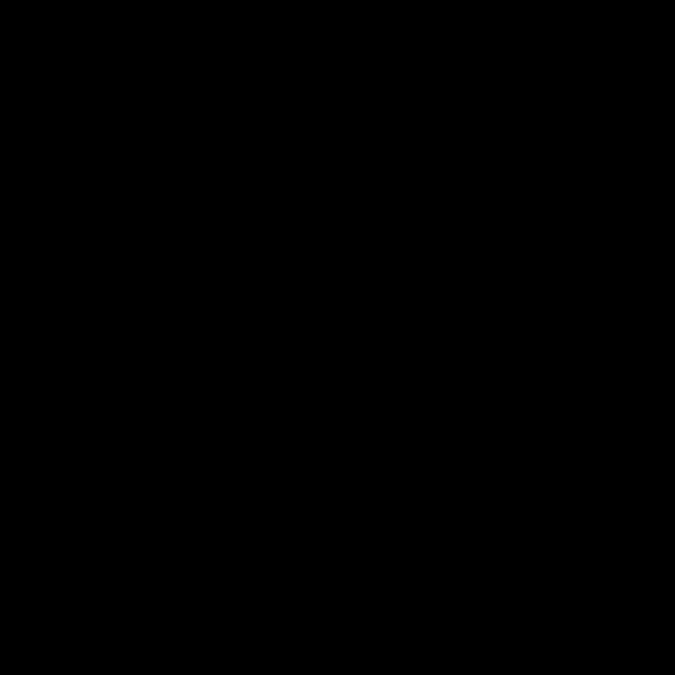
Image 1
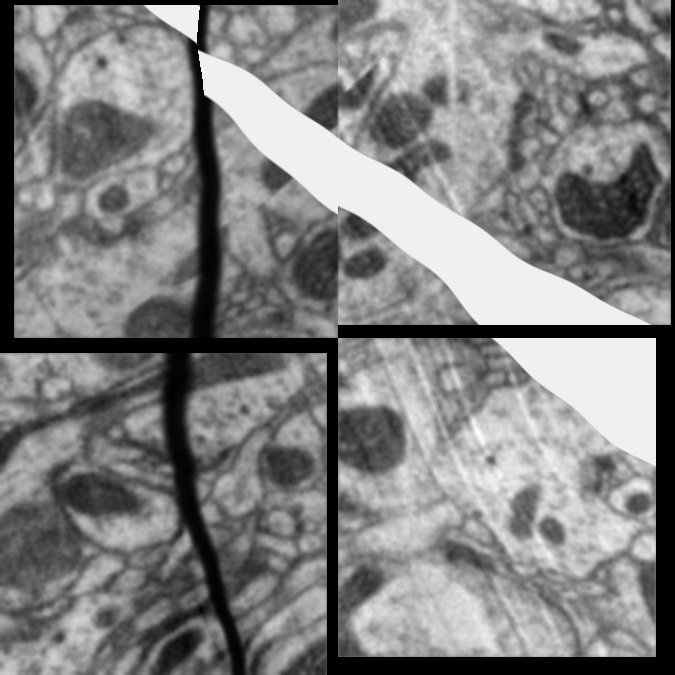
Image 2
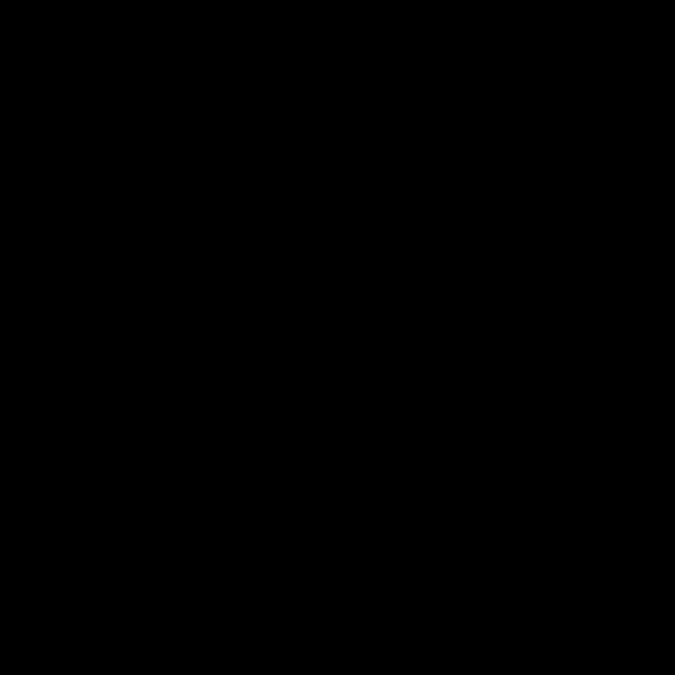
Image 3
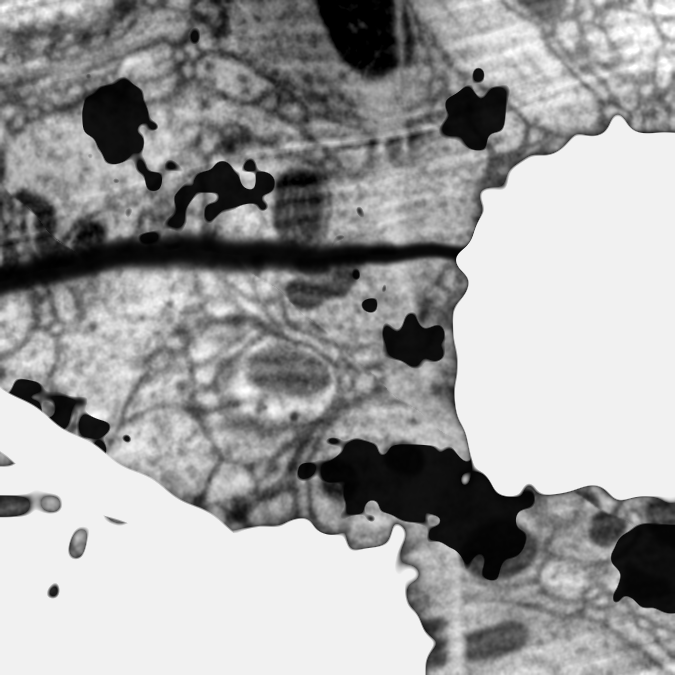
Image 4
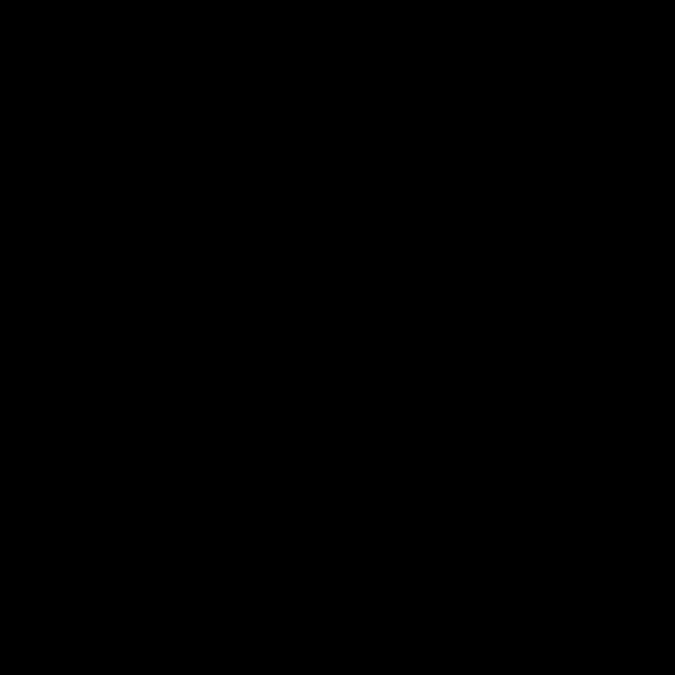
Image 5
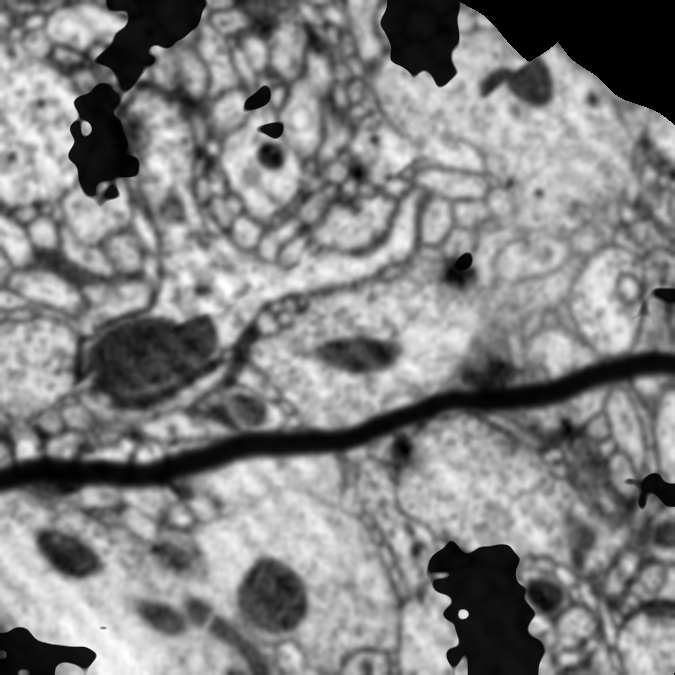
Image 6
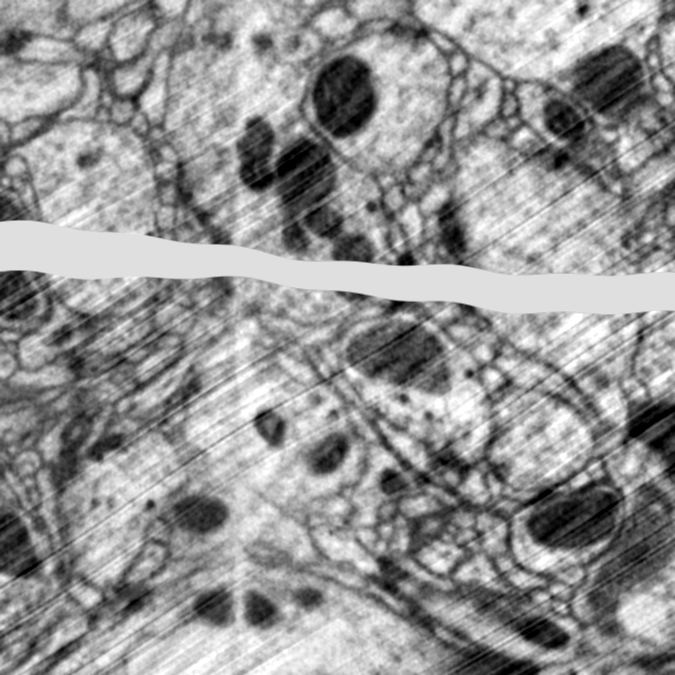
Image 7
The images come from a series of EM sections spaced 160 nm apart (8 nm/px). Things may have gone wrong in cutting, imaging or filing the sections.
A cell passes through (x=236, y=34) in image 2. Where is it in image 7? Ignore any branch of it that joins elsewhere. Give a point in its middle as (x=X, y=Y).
(x=393, y=3)

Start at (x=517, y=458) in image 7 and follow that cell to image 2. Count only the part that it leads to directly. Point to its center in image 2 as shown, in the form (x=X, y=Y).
(x=151, y=424)

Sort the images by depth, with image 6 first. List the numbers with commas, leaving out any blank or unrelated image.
6, 4, 7, 2

